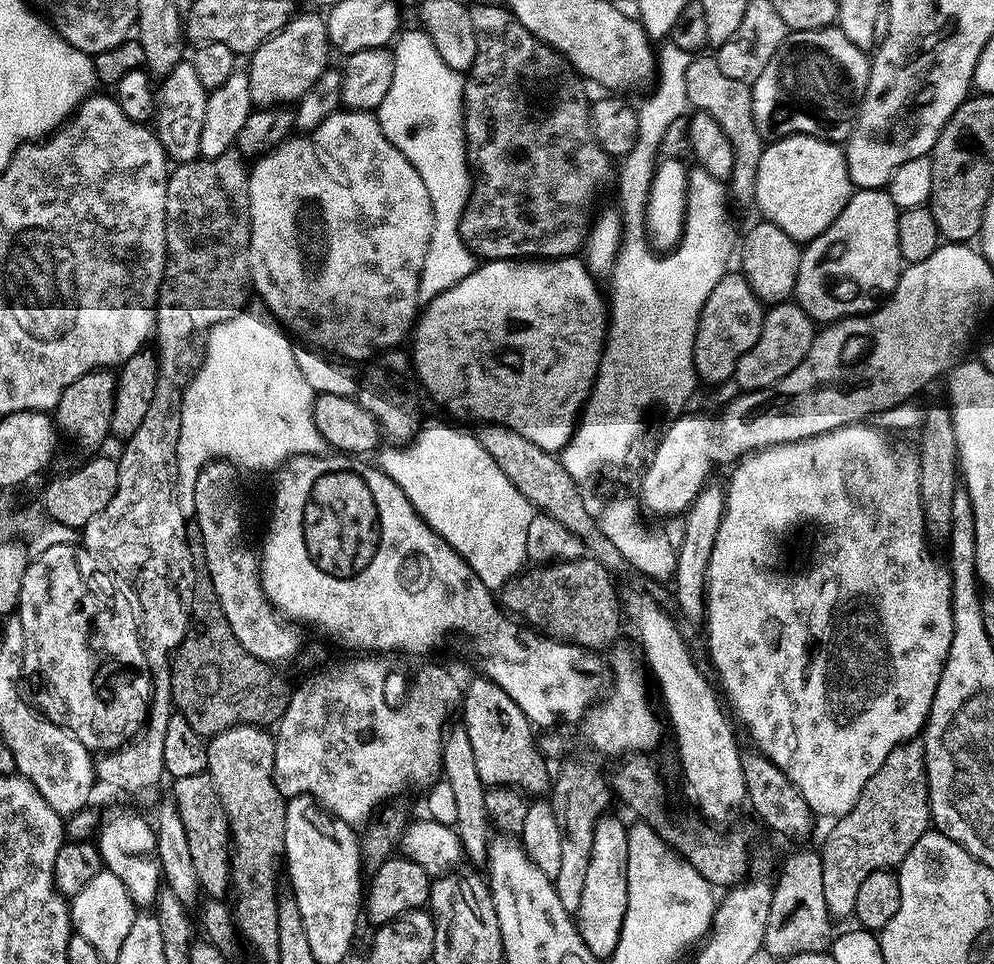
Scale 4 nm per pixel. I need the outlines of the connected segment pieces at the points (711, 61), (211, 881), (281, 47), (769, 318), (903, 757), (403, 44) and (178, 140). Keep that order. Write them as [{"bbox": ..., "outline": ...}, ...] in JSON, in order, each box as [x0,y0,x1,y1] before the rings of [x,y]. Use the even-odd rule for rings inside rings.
[{"bbox":[686,55,766,205],"outline":[[[697,55],[689,62],[686,70],[687,103],[693,109],[709,112],[722,126],[726,138],[730,138],[730,146],[734,150],[734,166],[730,177],[730,196],[740,204],[751,205],[756,198],[756,179],[758,178],[758,162],[766,147],[765,137],[761,136],[754,122],[752,113],[752,90],[745,81],[735,80],[722,74],[720,63],[715,55]]]},{"bbox":[172,774,232,898],"outline":[[[201,774],[198,776],[182,776],[179,777],[175,781],[176,784],[172,788],[172,792],[174,795],[174,801],[177,806],[177,812],[181,816],[181,822],[182,826],[184,827],[185,832],[185,838],[188,839],[188,848],[189,848],[189,856],[190,856],[190,862],[193,866],[193,872],[196,875],[196,883],[199,885],[201,889],[205,888],[206,891],[208,891],[207,895],[212,898],[220,898],[223,897],[225,894],[224,891],[229,891],[230,888],[230,877],[232,874],[232,866],[230,863],[230,821],[227,816],[224,815],[224,808],[220,804],[220,799],[218,798],[218,794],[214,790],[214,786],[212,785],[212,781],[208,779],[207,775]]]},{"bbox":[246,10,330,110],"outline":[[[307,10],[301,14],[293,15],[291,20],[286,22],[268,40],[264,40],[252,53],[247,57],[248,65],[246,71],[249,78],[249,92],[253,105],[261,109],[268,110],[273,106],[284,106],[287,100],[293,102],[299,101],[307,92],[312,91],[312,87],[320,81],[324,75],[328,64],[328,52],[330,45],[328,43],[328,31],[324,25],[325,17],[319,11]]]},{"bbox":[734,302,814,390],"outline":[[[781,302],[779,304],[771,305],[771,307],[769,307],[767,311],[765,311],[764,313],[764,325],[762,326],[762,332],[758,334],[758,340],[754,342],[754,346],[750,346],[750,350],[746,350],[746,354],[742,354],[742,358],[738,362],[738,366],[736,367],[736,371],[734,373],[735,383],[737,382],[740,383],[741,385],[739,387],[744,390],[751,390],[753,388],[769,388],[770,385],[776,384],[777,381],[781,379],[781,377],[785,376],[787,372],[792,370],[794,366],[796,366],[798,362],[802,360],[804,355],[806,355],[810,346],[812,345],[813,335],[814,335],[814,321],[811,320],[809,316],[806,313],[804,313],[803,310],[800,309],[799,304],[795,302]]]},{"bbox":[822,742,930,917],"outline":[[[916,742],[897,744],[896,747],[889,750],[888,756],[877,766],[876,772],[865,782],[864,788],[860,792],[864,795],[864,800],[857,797],[856,801],[860,804],[860,808],[857,806],[852,808],[856,812],[856,816],[852,816],[852,820],[845,820],[841,816],[840,819],[844,821],[844,824],[841,824],[839,820],[835,821],[840,828],[837,828],[834,823],[831,825],[826,838],[831,840],[832,844],[836,844],[836,852],[832,852],[832,868],[828,868],[828,876],[822,876],[822,882],[828,880],[828,898],[822,904],[829,917],[851,917],[856,911],[856,901],[852,899],[852,892],[848,892],[848,888],[844,888],[844,884],[840,884],[840,876],[844,876],[844,872],[848,872],[848,868],[856,868],[856,864],[866,864],[871,870],[884,870],[889,866],[899,865],[917,837],[929,831],[930,796],[920,796],[920,776],[925,772],[925,761],[926,755],[916,745]]]},{"bbox":[374,26,470,221],"outline":[[[416,26],[409,32],[399,33],[390,55],[392,77],[383,96],[379,97],[380,109],[374,112],[376,120],[382,134],[386,134],[388,141],[408,159],[410,166],[418,170],[432,199],[433,217],[437,221],[459,221],[470,191],[468,149],[464,146],[464,76],[442,62],[442,54],[434,50],[430,38]],[[438,116],[446,116],[448,136],[438,134],[444,130],[440,128],[444,124],[438,124]]]},{"bbox":[154,62,209,165],"outline":[[[177,62],[167,69],[164,81],[154,96],[154,131],[162,146],[164,155],[177,165],[191,164],[200,153],[199,138],[203,128],[204,110],[209,93],[198,82],[198,71],[195,67]]]}]

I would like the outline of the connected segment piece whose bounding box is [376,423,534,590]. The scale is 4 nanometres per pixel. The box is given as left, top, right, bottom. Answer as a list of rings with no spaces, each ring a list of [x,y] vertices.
[[[423,423],[408,442],[383,448],[376,461],[380,471],[398,485],[419,516],[470,565],[474,574],[482,578],[489,589],[503,588],[521,571],[523,562],[529,559],[526,530],[534,508],[506,478],[472,432],[451,428],[448,424]]]

